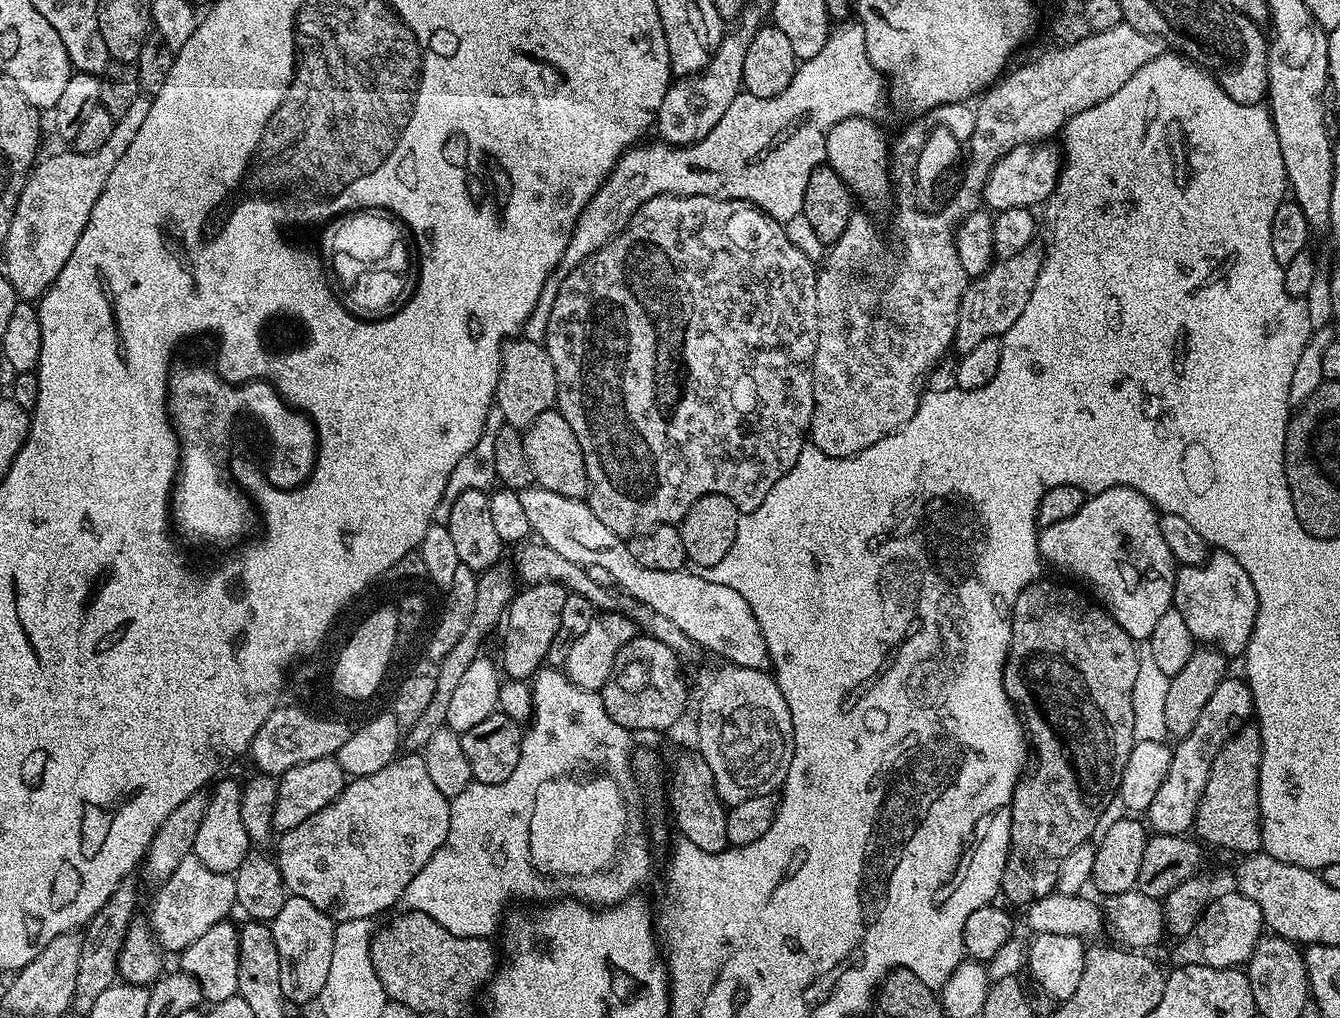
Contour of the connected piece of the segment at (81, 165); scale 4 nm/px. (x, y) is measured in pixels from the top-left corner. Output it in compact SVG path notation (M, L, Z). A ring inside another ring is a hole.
M143 94L134 102L130 102L130 110L126 110L126 114L122 114L117 119L110 138L106 138L106 143L98 146L96 152L67 150L68 152L60 152L57 156L48 156L45 160L43 157L33 167L32 175L24 183L20 200L16 204L6 238L6 246L2 250L3 271L21 301L39 301L46 289L50 288L58 278L62 266L66 266L66 258L70 258L70 254L74 254L74 246L78 242L78 238L82 238L82 230L86 230L86 222L90 222L90 214L106 186L106 178L110 178L110 170L114 170L118 158L122 158L122 154L126 154L126 146L130 146L130 142L134 142L146 114L150 114L151 105L151 99Z

